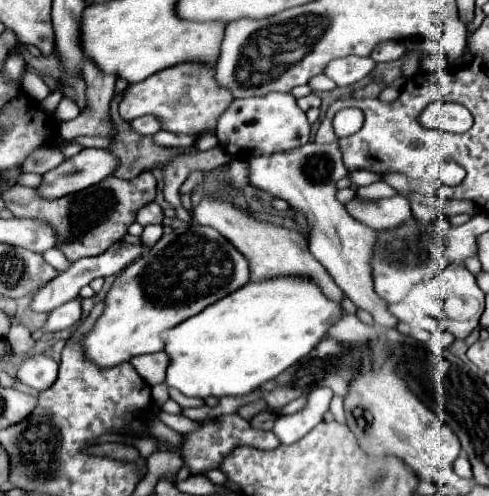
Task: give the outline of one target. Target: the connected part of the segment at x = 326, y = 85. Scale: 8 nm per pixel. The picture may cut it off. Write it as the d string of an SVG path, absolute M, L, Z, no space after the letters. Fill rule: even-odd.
M316 75L312 81L310 81L310 87L314 91L330 91L336 87L336 83L332 79L328 79L326 75Z

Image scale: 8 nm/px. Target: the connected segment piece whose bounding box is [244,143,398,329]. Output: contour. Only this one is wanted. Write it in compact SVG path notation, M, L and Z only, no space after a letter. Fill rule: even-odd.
M306 143L302 147L290 149L286 153L272 153L250 157L244 161L248 165L248 183L272 197L286 199L294 211L300 211L310 223L309 249L312 255L326 267L336 285L344 295L358 307L368 311L374 321L382 327L396 327L398 319L388 311L388 303L374 293L370 275L370 247L374 245L376 231L358 223L348 215L344 205L336 199L336 181L348 175L342 163L342 153L338 143L318 145Z

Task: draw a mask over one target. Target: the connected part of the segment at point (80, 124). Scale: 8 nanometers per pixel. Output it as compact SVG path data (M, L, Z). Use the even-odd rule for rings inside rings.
M86 59L82 67L82 77L86 81L86 97L88 107L72 121L60 123L60 135L64 141L80 135L98 135L110 137L110 125L104 121L108 119L108 103L114 95L114 83L118 79L116 73L104 73L96 67L94 61Z

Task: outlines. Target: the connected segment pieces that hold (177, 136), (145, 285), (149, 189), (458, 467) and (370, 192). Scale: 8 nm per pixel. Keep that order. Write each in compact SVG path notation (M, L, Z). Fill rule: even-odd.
M158 131L154 135L154 141L162 147L192 147L194 145L194 135L182 135L182 133L170 133L170 131Z
M198 223L188 225L186 229L174 229L168 235L162 235L162 239L148 251L144 251L134 263L130 263L116 279L112 289L106 295L106 311L86 335L82 341L84 353L88 359L92 359L100 367L114 367L118 363L130 361L136 355L144 353L156 353L164 349L162 333L170 327L176 327L178 323L186 321L192 315L198 315L208 305L220 301L222 297L234 293L238 287L248 283L250 269L248 259L234 249L234 245L222 237L212 227L202 227Z
M144 171L142 175L124 181L118 177L104 179L102 183L88 187L86 191L66 195L60 199L46 199L38 195L38 189L16 185L6 195L2 195L6 207L14 213L14 217L28 217L28 219L40 219L52 225L58 233L56 249L60 249L68 261L78 261L80 257L92 257L106 249L110 249L122 235L126 235L126 229L136 221L136 213L152 203L156 197L156 179L150 171Z
M462 451L462 453L458 455L458 459L452 463L452 469L454 469L454 473L456 473L458 477L472 479L472 469L470 469L470 463L468 463L468 457L466 457L464 451Z
M378 181L378 183L372 183L372 185L366 185L366 187L360 187L356 191L356 197L358 199L386 199L390 195L396 195L396 189L392 189L388 183L384 181Z

